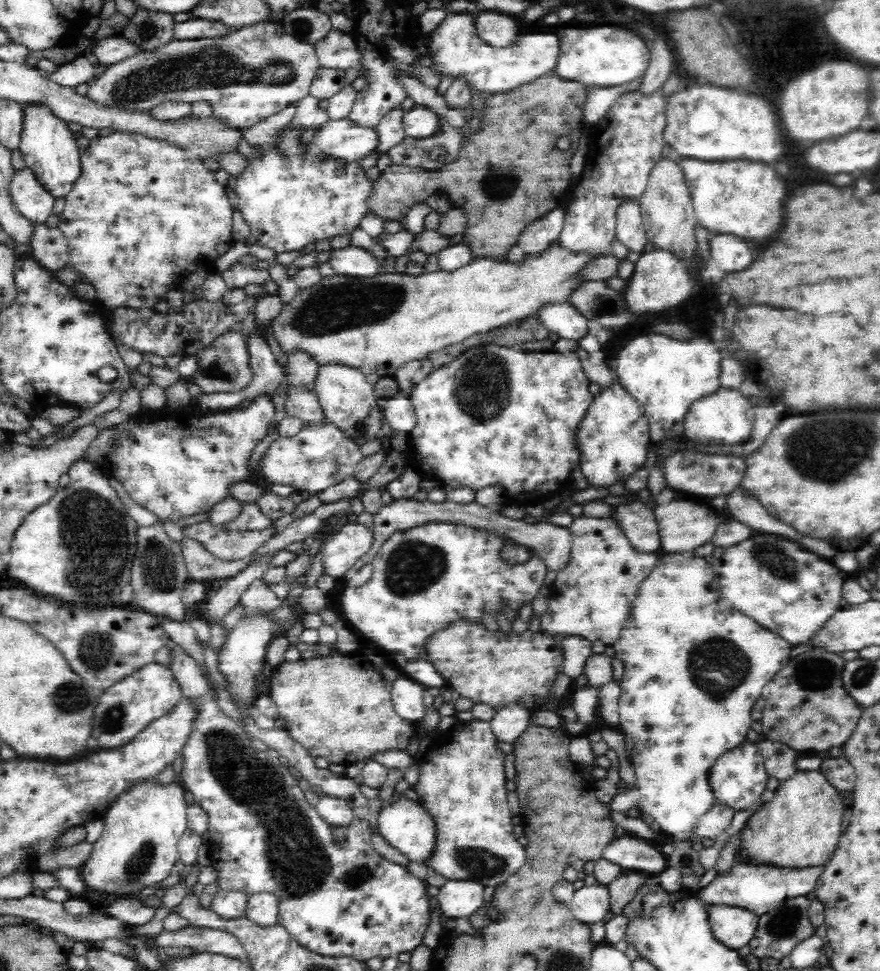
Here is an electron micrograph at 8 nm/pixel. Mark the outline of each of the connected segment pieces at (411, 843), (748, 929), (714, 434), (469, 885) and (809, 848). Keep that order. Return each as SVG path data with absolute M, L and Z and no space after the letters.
M400 798L379 812L377 830L386 842L406 854L411 862L426 863L433 854L437 844L436 821L429 815L425 807L412 800Z
M706 905L712 934L726 947L738 950L754 938L758 915L734 905Z
M718 388L712 395L704 396L690 405L689 411L685 414L684 436L682 439L699 444L742 444L750 438L755 423L755 412L753 403L748 402L746 397L739 390Z
M448 880L439 888L437 899L442 916L468 918L483 904L484 885L471 880Z
M818 770L798 771L793 777L779 783L774 791L773 800L761 804L758 810L748 818L743 828L733 838L736 852L744 854L746 861L754 865L777 865L780 868L803 869L814 866L826 866L834 854L842 836L842 813L844 798L840 798L837 788L826 780Z

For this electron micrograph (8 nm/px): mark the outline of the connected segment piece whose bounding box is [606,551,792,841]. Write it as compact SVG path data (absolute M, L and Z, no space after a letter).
M692 551L686 552L686 554L670 553L668 556L661 554L660 562L655 566L654 572L639 585L638 596L631 602L631 611L627 618L626 627L622 630L619 640L613 644L614 650L616 650L615 658L622 661L625 670L624 680L620 685L621 694L618 702L620 720L617 728L624 734L628 734L632 738L632 742L636 744L636 748L633 748L634 764L632 764L636 770L636 788L630 788L628 792L616 794L606 806L612 812L625 814L634 806L638 806L658 822L661 833L668 834L677 841L692 839L695 824L715 804L714 795L709 785L709 768L724 752L732 750L738 744L746 741L746 732L751 728L750 725L753 722L750 716L752 706L761 698L766 684L788 664L790 652L792 652L790 643L787 643L780 636L769 632L746 615L740 614L740 611L730 614L734 610L732 606L722 606L722 604L726 604L726 600L722 598L720 588L716 584L716 576L712 570L703 558L692 556Z

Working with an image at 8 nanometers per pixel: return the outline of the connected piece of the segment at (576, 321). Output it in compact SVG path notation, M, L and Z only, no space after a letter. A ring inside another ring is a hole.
M568 301L545 304L534 315L554 339L580 340L588 335L588 320Z

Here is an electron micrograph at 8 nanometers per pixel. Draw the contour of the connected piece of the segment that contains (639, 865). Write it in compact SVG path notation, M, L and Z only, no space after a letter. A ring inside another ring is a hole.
M634 836L614 838L604 847L601 858L618 864L624 872L645 872L656 875L667 867L667 857L652 841Z

